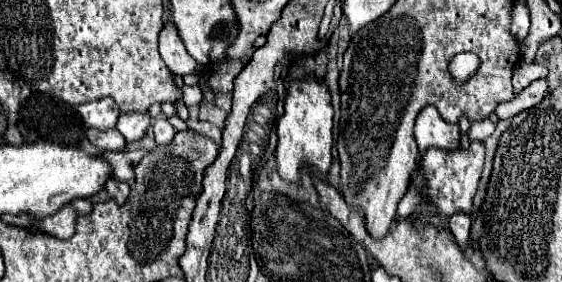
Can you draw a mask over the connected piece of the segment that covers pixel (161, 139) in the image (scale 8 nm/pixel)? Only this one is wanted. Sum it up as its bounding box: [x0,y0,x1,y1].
[152,117,176,145]

